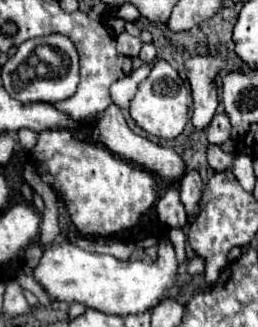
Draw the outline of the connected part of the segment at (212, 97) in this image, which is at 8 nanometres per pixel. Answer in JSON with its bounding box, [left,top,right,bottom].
[184,53,226,129]

